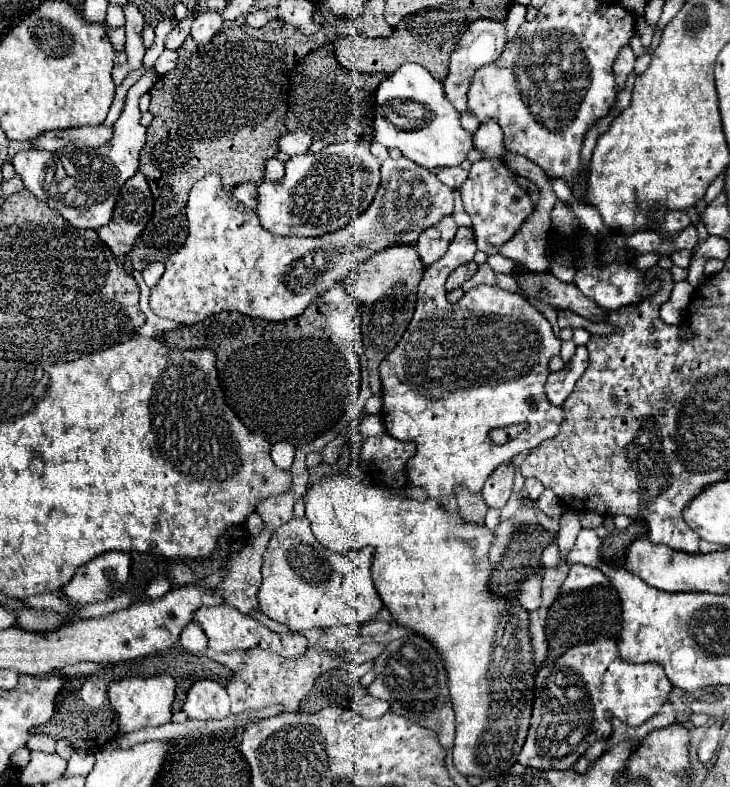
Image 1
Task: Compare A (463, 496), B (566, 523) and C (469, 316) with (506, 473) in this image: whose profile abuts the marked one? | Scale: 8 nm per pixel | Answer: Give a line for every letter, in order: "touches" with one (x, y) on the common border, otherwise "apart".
A: touches (484, 500)
B: apart
C: touches (491, 473)

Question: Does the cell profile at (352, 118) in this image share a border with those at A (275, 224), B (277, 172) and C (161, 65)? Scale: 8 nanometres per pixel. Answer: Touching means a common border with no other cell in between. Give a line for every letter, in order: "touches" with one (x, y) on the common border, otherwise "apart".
A: touches (346, 141)
B: apart
C: apart

